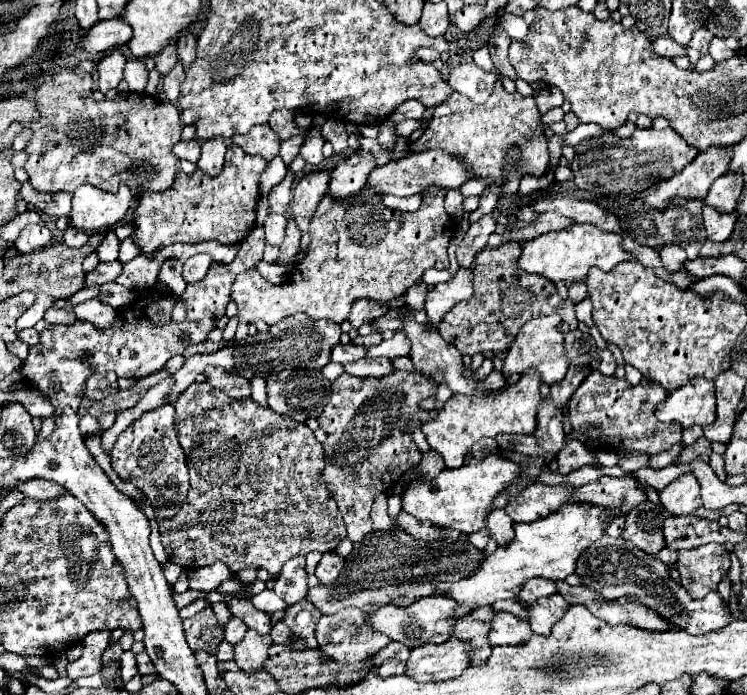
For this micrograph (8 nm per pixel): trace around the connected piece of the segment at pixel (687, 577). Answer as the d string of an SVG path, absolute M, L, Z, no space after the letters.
M703 544L701 548L679 552L677 570L681 576L681 584L689 592L689 596L695 600L705 598L707 592L717 590L717 584L729 572L729 552L721 544Z

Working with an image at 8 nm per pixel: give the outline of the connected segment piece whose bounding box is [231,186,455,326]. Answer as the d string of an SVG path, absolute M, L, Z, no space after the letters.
M363 188L353 196L353 200L345 200L345 204L333 202L329 196L321 200L317 206L317 212L309 224L311 244L309 252L303 262L295 264L293 274L287 284L271 284L267 282L255 268L249 272L241 272L231 288L231 298L235 300L239 308L239 322L249 324L253 320L265 320L269 326L279 324L283 318L303 312L311 318L325 318L333 322L343 322L349 318L351 302L357 298L373 298L383 304L387 304L393 296L403 294L409 286L413 286L427 268L443 270L449 266L447 258L447 246L453 236L455 222L443 208L443 192L441 188L427 188L423 194L423 204L417 212L395 212L387 208L375 192L369 192L369 188Z

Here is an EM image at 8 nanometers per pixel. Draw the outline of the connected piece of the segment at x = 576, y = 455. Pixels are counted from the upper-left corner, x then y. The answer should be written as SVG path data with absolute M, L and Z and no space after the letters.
M567 440L561 452L557 452L557 462L559 462L559 474L569 474L571 470L591 464L593 452L579 440Z

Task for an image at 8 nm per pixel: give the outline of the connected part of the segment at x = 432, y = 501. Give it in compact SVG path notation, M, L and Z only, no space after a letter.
M487 456L483 460L471 458L461 468L445 468L433 480L415 480L401 494L401 504L407 514L425 522L429 520L439 528L453 528L463 534L473 534L485 526L485 512L491 506L493 498L511 484L519 474L519 464L505 460L501 456Z

